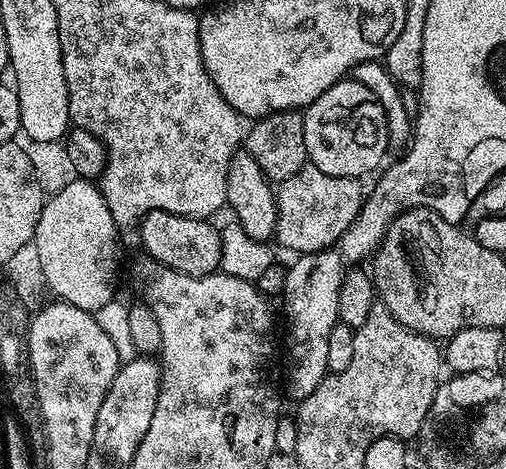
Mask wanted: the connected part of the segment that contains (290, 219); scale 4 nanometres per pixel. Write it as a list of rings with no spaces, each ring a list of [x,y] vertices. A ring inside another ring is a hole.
[[[312,166],[301,168],[291,174],[291,178],[280,181],[276,189],[276,243],[290,248],[293,254],[323,252],[334,247],[340,236],[351,226],[351,222],[355,222],[365,203],[367,192],[361,189],[361,184],[362,181],[356,176],[323,174],[323,170]]]

